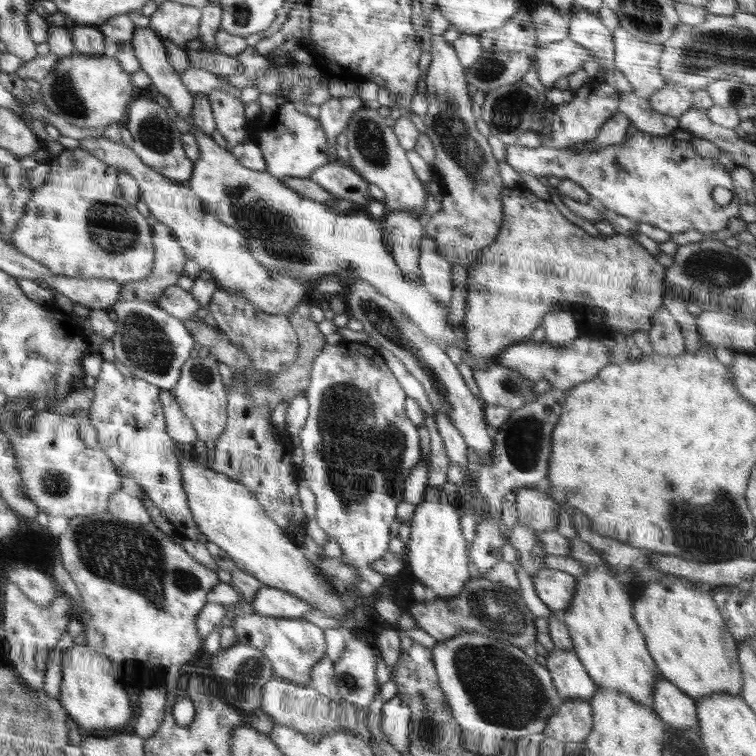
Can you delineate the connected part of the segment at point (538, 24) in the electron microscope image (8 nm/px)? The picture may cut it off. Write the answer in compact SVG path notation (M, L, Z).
M541 2L531 12L534 29L536 29L537 46L542 47L552 42L568 39L570 20L560 14L550 2Z

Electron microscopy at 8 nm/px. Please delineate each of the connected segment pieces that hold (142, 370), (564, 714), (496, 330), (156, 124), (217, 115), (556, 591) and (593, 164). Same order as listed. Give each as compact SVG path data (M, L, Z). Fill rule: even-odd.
M118 299L112 308L118 318L115 333L110 338L115 359L124 364L133 376L158 385L161 390L172 391L181 375L182 366L194 350L195 340L184 322L153 302L140 299Z
M566 699L544 727L543 735L563 743L584 742L594 725L592 707L584 699Z
M504 187L501 192L501 199L503 202L503 221L501 222L496 242L494 242L492 246L486 248L476 266L472 265L471 267L466 268L468 273L466 285L468 296L466 297L465 316L463 318L463 326L465 333L467 334L464 348L464 361L472 370L474 367L478 367L479 369L488 368L487 364L490 361L493 361L493 358L497 354L500 354L506 347L509 347L511 344L523 343L530 340L532 331L542 324L546 314L552 311L570 310L574 304L602 308L604 314L606 314L606 324L608 324L608 328L614 328L614 330L618 330L619 333L628 334L628 332L649 330L652 326L652 314L663 306L661 300L666 268L663 265L660 265L660 263L655 260L655 257L645 248L642 248L638 242L629 236L617 233L612 236L604 235L601 239L592 237L588 232L584 231L584 229L566 219L550 199L542 200L531 191L521 192L520 189L517 189L516 187Z
M140 95L131 102L127 113L126 128L133 138L130 147L142 162L170 180L188 182L193 173L194 163L188 159L180 140L183 134L176 127L175 120L168 116L167 110L160 108L155 98Z
M212 89L208 93L210 109L215 119L215 128L226 139L227 148L246 141L245 104L226 92Z
M546 567L531 579L538 598L553 612L561 613L569 607L576 590L577 578L573 575Z
M638 132L630 135L621 144L610 144L597 150L577 150L574 152L571 147L564 149L550 148L544 145L537 147L506 145L506 164L510 164L515 171L521 174L539 176L557 176L559 179L570 179L578 183L591 198L597 198L608 209L633 218L638 223L645 222L657 226L669 233L686 232L698 230L702 234L720 232L727 228L732 218L740 217L740 204L738 196L732 185L731 171L721 165L717 159L702 158L698 156L696 149L690 141L681 141L670 135L651 135ZM716 186L728 188L732 191L732 200L724 206L718 205L712 199L712 190Z

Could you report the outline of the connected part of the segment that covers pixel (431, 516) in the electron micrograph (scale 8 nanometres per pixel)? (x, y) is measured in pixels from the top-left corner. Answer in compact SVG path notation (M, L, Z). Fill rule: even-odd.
M426 488L423 502L416 505L416 512L408 524L411 530L406 544L408 564L416 580L424 584L430 593L443 599L450 599L462 591L474 577L470 567L469 552L462 535L460 515L440 489Z

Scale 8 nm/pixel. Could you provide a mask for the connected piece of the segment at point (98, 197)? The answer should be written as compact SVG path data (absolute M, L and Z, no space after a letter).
M76 148L74 150L66 149L62 151L56 158L50 159L48 161L50 166L50 171L45 176L44 185L33 191L32 198L28 202L28 206L25 207L25 215L22 216L19 226L16 230L10 231L11 234L11 244L22 254L29 256L49 268L54 274L66 275L70 278L103 278L110 279L119 283L124 283L128 281L142 280L146 278L152 270L153 267L153 253L154 246L152 246L152 235L153 230L146 217L136 209L135 204L130 204L123 196L122 190L119 186L117 170L110 166L102 160L98 160L95 156L92 156L89 152L82 150L81 148Z

